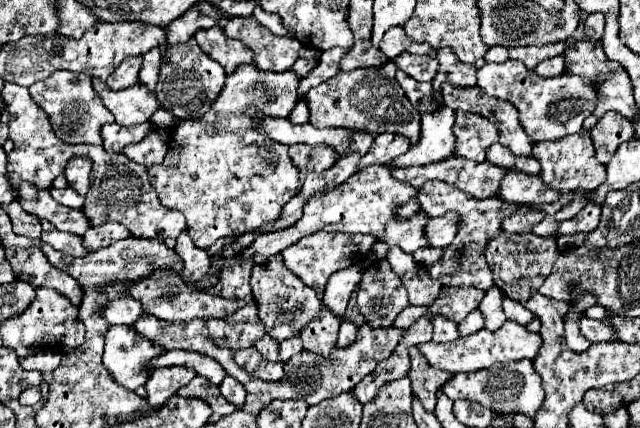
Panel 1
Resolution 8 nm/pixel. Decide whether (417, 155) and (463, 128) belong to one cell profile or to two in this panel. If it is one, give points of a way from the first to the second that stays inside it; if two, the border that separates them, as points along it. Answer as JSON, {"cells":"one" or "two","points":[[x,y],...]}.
{"cells":"two","points":[[454,155],[454,150],[456,149],[456,135],[453,131],[454,122],[456,119],[455,111]]}

